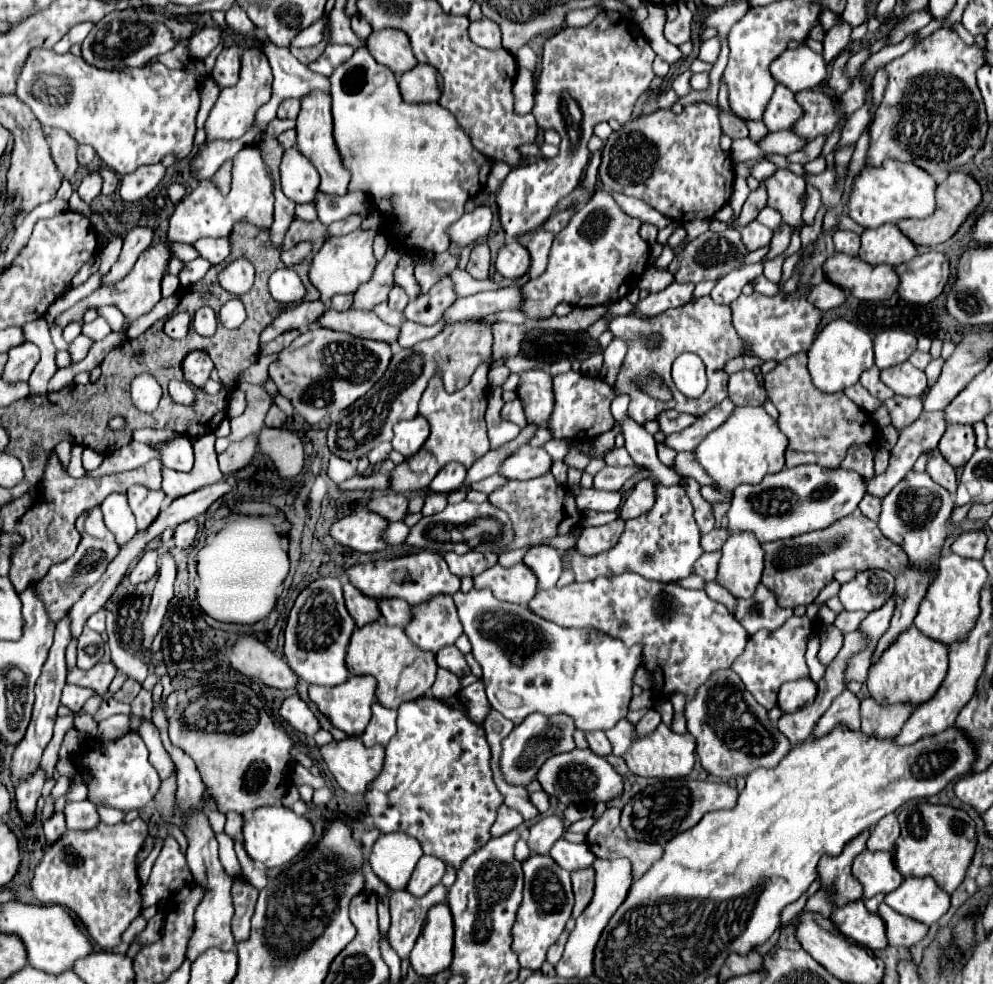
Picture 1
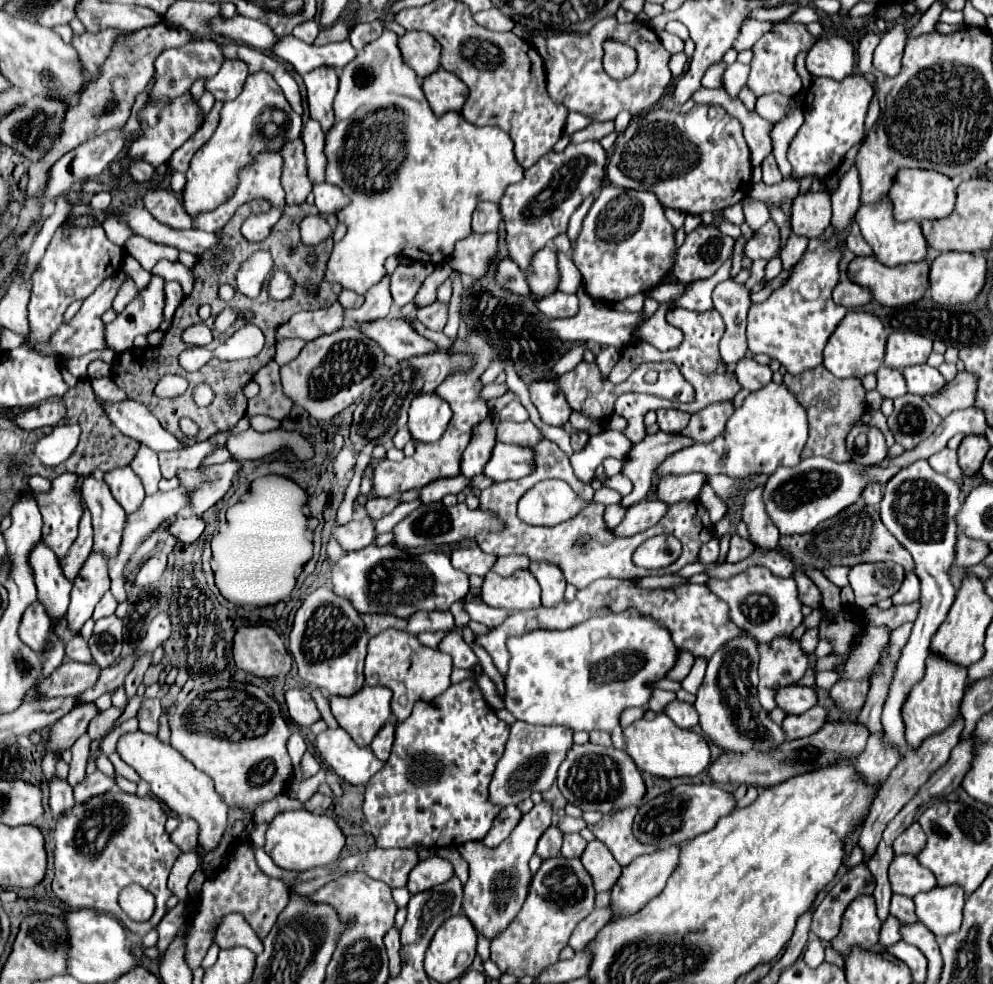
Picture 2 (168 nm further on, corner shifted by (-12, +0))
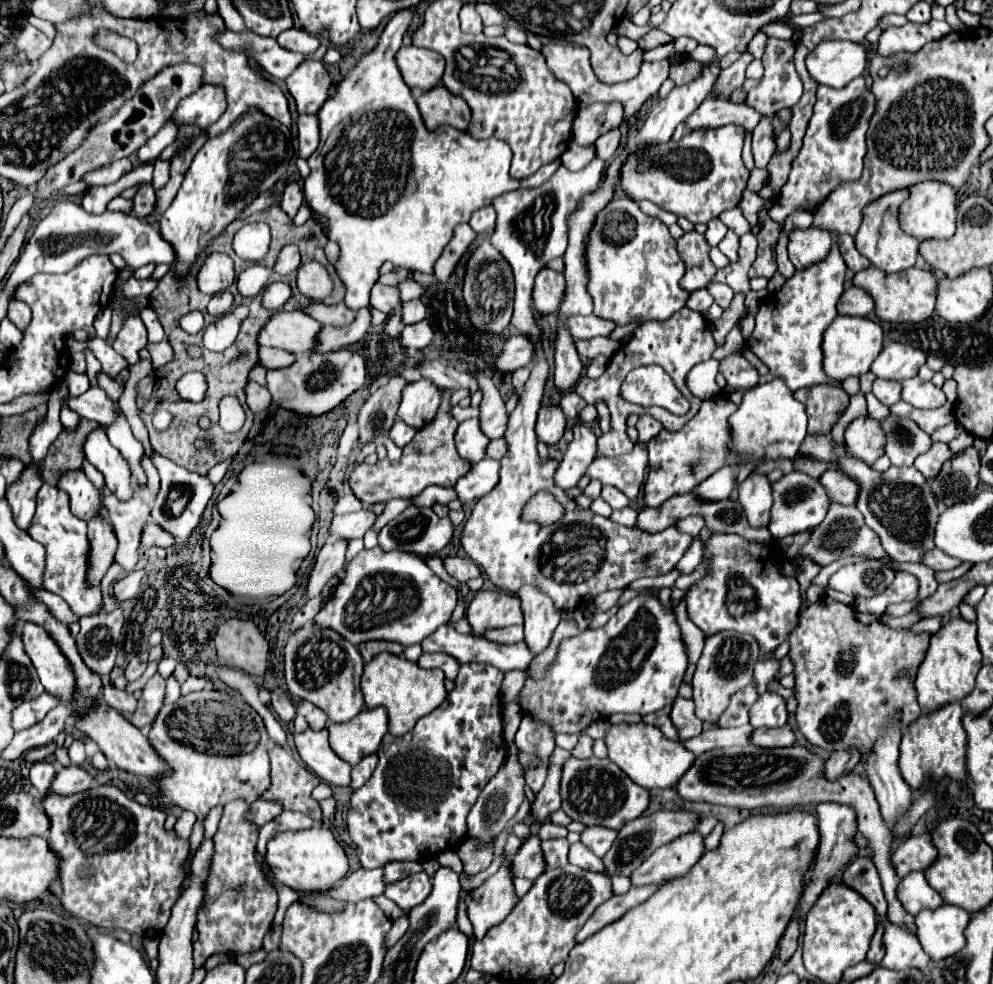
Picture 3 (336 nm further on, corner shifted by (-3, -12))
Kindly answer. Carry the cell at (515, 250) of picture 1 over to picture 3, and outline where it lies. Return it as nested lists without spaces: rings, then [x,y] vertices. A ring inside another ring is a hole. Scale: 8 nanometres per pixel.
[[[543,269],[535,279],[533,305],[539,313],[555,313],[565,297],[565,277],[563,273]]]

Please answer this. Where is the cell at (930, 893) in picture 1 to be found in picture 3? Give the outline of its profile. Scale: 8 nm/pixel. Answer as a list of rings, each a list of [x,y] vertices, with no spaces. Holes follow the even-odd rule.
[[[941,905],[935,911],[921,911],[915,917],[917,935],[925,953],[933,961],[941,961],[949,955],[959,953],[965,945],[965,927],[969,925],[971,915],[955,905]]]

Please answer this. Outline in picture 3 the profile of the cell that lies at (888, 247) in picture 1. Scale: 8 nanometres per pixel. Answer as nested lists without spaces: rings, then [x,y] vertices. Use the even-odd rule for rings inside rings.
[[[895,189],[863,207],[863,223],[855,235],[855,245],[861,255],[865,255],[877,269],[885,273],[899,273],[905,271],[907,267],[913,267],[919,255],[919,241],[907,235],[899,227],[899,219],[897,219],[899,207],[907,197],[909,197],[909,189]]]

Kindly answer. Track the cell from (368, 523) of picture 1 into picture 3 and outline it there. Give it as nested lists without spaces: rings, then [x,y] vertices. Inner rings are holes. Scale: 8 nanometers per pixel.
[[[333,537],[327,539],[327,543],[319,551],[315,565],[309,573],[309,583],[307,583],[307,591],[305,591],[307,599],[317,597],[321,593],[323,585],[343,569],[345,551],[347,551],[347,541],[341,541],[341,539],[333,541]]]

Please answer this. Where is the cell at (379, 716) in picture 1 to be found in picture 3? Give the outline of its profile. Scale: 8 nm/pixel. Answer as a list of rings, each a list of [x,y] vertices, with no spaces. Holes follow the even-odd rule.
[[[367,755],[363,757],[363,761],[351,769],[351,789],[359,789],[375,771],[375,765],[377,765],[377,755]]]

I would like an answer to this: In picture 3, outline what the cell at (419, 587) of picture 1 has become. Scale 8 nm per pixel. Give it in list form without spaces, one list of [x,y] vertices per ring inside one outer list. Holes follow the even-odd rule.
[[[381,547],[363,549],[345,569],[341,583],[335,593],[325,601],[321,611],[315,615],[313,623],[319,627],[335,629],[335,633],[343,633],[343,639],[351,641],[355,647],[363,641],[397,641],[401,645],[421,643],[425,637],[437,631],[439,625],[445,625],[455,609],[457,591],[441,581],[423,561],[423,557],[407,551],[383,551]]]

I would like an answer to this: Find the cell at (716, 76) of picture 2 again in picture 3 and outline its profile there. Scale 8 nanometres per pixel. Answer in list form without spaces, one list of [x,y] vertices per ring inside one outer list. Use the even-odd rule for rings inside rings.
[[[743,51],[741,57],[727,69],[721,69],[719,73],[719,79],[713,87],[713,93],[715,97],[729,97],[733,89],[741,87],[743,81],[745,81],[745,69],[747,65],[753,61],[753,55],[749,51]]]

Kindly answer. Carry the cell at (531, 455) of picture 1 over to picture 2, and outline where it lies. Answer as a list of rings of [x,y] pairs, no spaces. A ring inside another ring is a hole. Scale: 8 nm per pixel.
[[[498,441],[494,445],[490,461],[484,467],[484,475],[500,483],[528,477],[532,469],[536,469],[536,453],[532,447]]]

